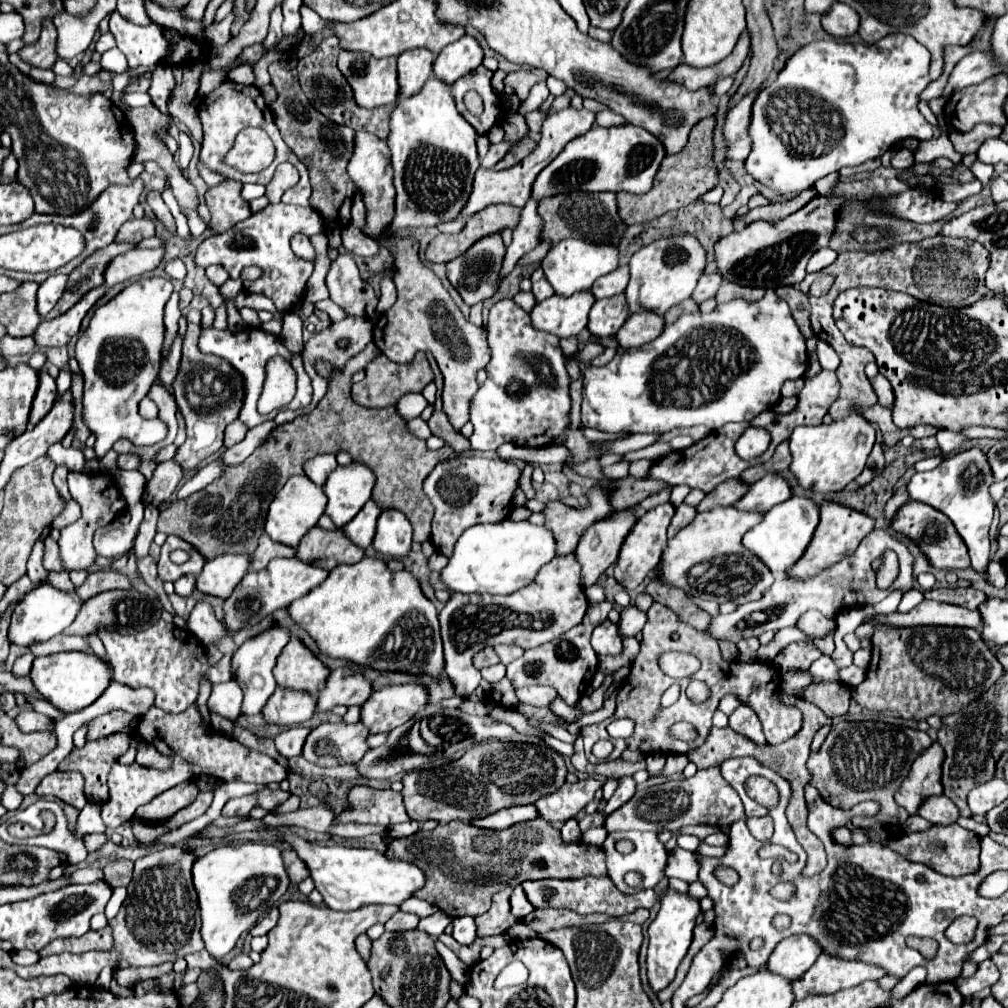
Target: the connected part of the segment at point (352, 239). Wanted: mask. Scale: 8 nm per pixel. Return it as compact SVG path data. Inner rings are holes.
M349 226L349 230L345 230L345 234L341 234L341 236L343 236L345 250L351 254L373 256L379 250L379 244L373 238L361 234L361 230L353 230L353 226Z

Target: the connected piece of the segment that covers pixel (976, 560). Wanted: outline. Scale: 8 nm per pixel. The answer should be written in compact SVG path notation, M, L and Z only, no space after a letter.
M971 448L959 452L955 456L947 456L935 470L931 472L917 472L907 484L909 498L929 504L941 510L957 528L961 538L965 540L971 556L971 568L987 578L989 566L989 526L993 520L995 502L989 496L989 486L993 484L993 474L989 470L989 462L985 462L985 452L981 448Z

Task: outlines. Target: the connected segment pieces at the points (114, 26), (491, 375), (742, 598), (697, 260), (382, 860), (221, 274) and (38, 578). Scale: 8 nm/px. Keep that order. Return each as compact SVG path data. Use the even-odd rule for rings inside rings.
M119 12L111 14L109 32L117 40L117 48L127 56L129 68L137 66L155 66L161 58L171 54L171 46L193 46L193 42L185 36L177 36L173 42L165 40L165 28L151 24L151 26L137 26L127 22Z
M503 298L493 304L487 324L487 342L491 348L491 360L485 366L487 380L473 396L471 422L475 426L469 438L473 450L497 450L505 442L513 442L527 448L541 448L553 444L553 440L565 432L569 424L569 376L565 370L565 356L559 348L559 338L533 330L529 314L523 312L513 300Z
M733 506L727 508L713 508L709 512L697 514L691 524L687 524L675 538L667 542L661 552L659 560L659 582L663 586L673 586L685 590L689 596L697 596L703 600L715 600L719 604L733 600L735 604L747 604L757 598L773 584L773 574L767 566L761 566L753 554L749 554L741 546L743 534L755 526L763 516L761 514L745 514L735 510ZM701 562L711 562L711 570L703 576L691 576L691 568Z
M673 236L651 242L649 246L635 252L629 260L631 280L625 288L627 306L631 314L637 312L655 312L663 316L671 306L683 302L691 296L699 276L705 268L705 250L693 236Z
M291 827L275 828L277 834L287 840L299 858L307 864L315 888L321 892L325 904L331 910L355 910L361 904L401 904L413 892L417 892L425 878L421 870L409 862L391 862L383 854L371 848L345 848L345 846L319 846L295 836Z
M209 266L205 272L207 272L207 278L209 278L215 286L221 286L221 284L229 278L229 276L225 274L225 270L221 270L219 266Z
M45 528L41 540L35 544L33 554L31 554L29 562L27 562L27 576L33 580L35 586L39 586L39 584L49 584L49 582L45 582L47 576L49 576L49 572L45 572L45 568L41 566L41 558L43 558L43 540L45 540L47 534L49 534L49 528Z

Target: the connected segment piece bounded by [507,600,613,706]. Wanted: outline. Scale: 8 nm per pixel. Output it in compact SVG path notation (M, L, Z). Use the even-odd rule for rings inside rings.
M607 600L599 602L599 604L589 604L587 614L583 616L583 620L577 626L573 626L565 634L561 634L537 648L525 650L521 658L511 662L507 666L507 678L513 682L515 688L533 686L533 684L553 686L559 692L559 696L569 706L573 706L583 696L583 692L589 688L589 684L597 672L597 656L593 654L589 638L591 638L593 628L607 620L607 614L611 608L613 608L613 602L607 602Z

